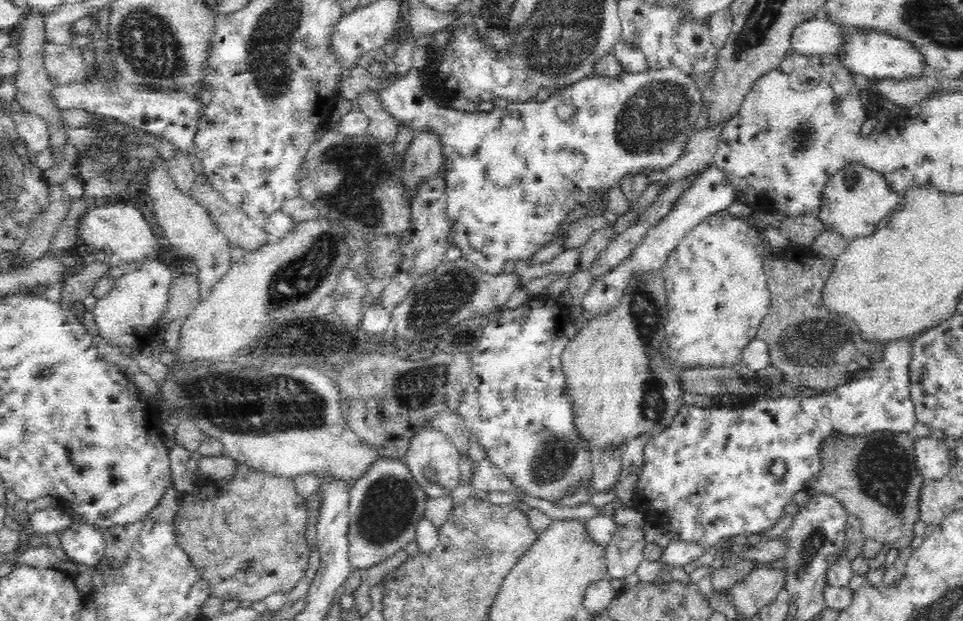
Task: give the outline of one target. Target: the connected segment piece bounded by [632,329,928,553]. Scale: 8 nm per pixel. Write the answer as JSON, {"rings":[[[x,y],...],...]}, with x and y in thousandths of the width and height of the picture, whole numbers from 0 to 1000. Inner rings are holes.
{"rings":[[[964,530],[924,549],[916,580],[903,589],[895,609],[881,612],[865,626],[847,630],[844,636],[829,630],[809,639],[781,641],[781,647],[771,657],[765,652],[758,657],[756,649],[737,657],[708,652],[698,683],[671,712],[669,750],[660,776],[656,816],[667,824],[671,839],[691,850],[696,870],[722,873],[731,890],[746,878],[750,866],[798,857],[817,829],[816,815],[826,808],[826,800],[855,757],[855,717],[871,704],[893,707],[913,697],[941,700],[949,696],[952,675],[945,638],[945,586],[949,580],[949,551],[960,535]],[[806,739],[812,739],[817,749],[817,760],[809,773],[799,758]]]}

